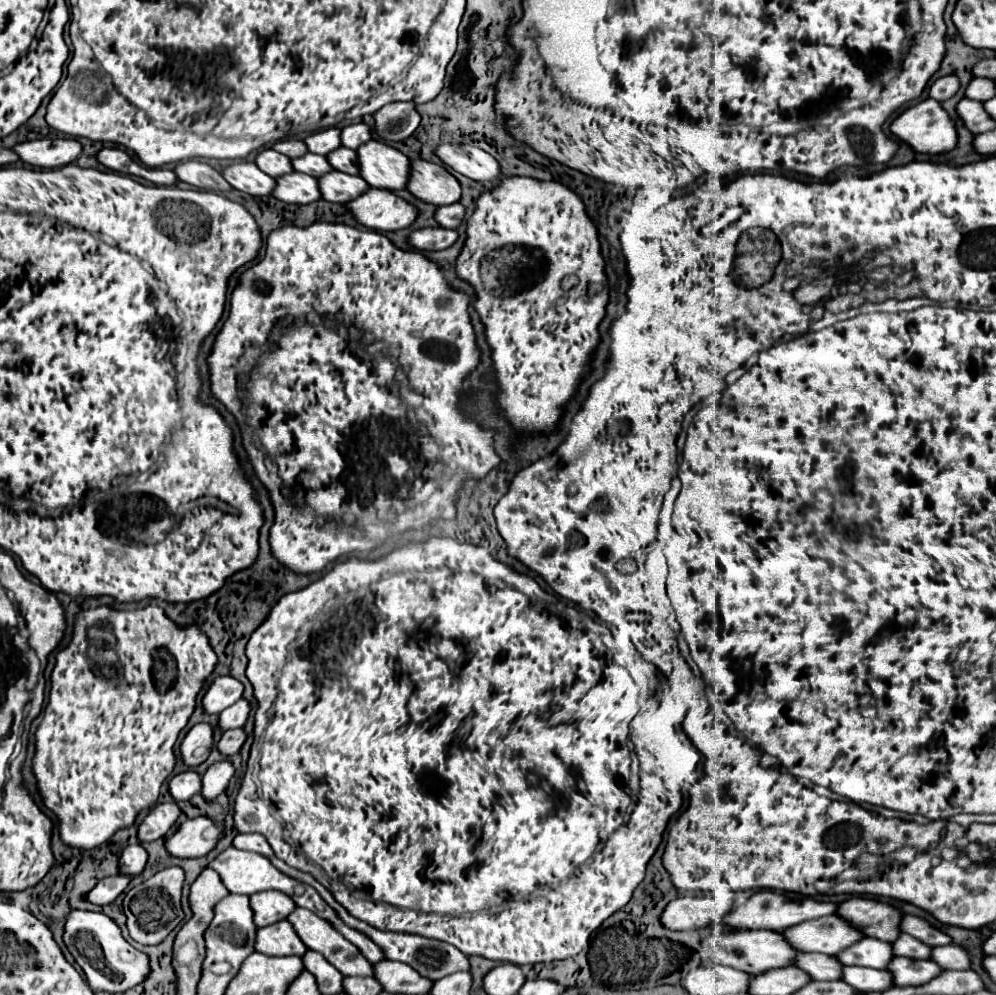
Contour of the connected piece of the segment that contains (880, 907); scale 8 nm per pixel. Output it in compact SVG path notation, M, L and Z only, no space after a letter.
M848 898L838 904L838 916L850 920L864 936L878 938L882 942L894 942L900 934L902 914L890 904L872 898Z

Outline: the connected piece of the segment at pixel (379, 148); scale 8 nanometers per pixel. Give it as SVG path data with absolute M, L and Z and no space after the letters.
M372 138L362 144L356 154L360 176L368 186L384 188L390 192L406 188L410 160L400 150Z

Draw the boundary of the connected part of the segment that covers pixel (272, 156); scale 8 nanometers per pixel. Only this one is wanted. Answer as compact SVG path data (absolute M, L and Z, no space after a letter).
M272 148L262 150L262 152L256 156L254 164L256 164L262 172L266 172L268 176L272 176L272 178L278 178L278 176L284 176L284 174L290 174L290 172L292 172L290 158L286 158L284 154L280 154L280 152L272 150Z

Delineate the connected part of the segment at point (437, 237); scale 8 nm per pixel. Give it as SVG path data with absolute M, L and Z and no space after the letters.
M422 228L408 234L408 244L416 250L444 250L456 242L458 234L446 228Z

